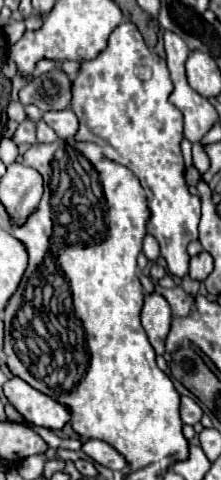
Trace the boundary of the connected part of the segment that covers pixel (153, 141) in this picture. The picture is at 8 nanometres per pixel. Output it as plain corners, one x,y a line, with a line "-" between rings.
127,22
113,30
109,46
97,58
81,64
73,80
71,110
79,118
75,140
99,144
109,160
127,166
139,178
151,206
147,232
159,240
169,272
183,278
189,270
187,244
199,234
199,196
193,196
185,182
185,162
179,148
183,114
167,100
171,90
165,60
151,52
137,26

